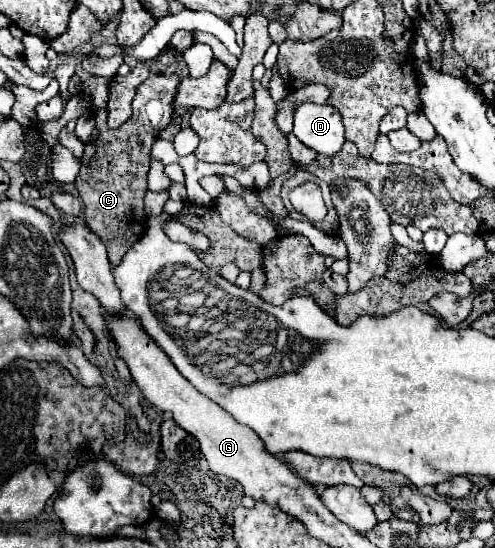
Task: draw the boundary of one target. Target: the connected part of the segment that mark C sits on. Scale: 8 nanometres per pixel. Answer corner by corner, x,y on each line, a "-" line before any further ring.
160,74
160,76
152,76
146,82
140,84
140,88
136,90
134,96
134,104
132,104
132,116
128,122
124,122
120,128
110,130
104,128
104,110
96,114
96,126
100,128
100,136
96,138
94,144
84,148
84,158
82,158
82,166
80,166
80,174
76,178
76,190
84,202
84,222
100,234
102,242
106,244
108,250
108,258
112,266
118,266
122,256
126,254
126,250
142,238
144,230
146,230
146,210
144,210
144,192
146,192
146,174
150,168
150,150
152,144
158,136
158,132
166,130
172,122
174,116
174,106
172,100
176,96
176,88
178,88
178,76
176,74

